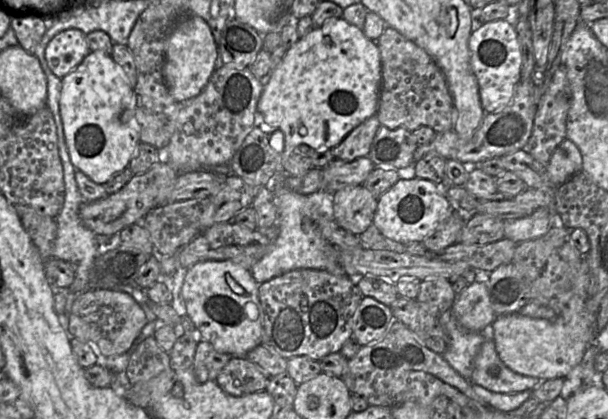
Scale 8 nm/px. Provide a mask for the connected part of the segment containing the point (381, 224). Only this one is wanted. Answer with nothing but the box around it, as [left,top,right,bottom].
[373,177,452,242]

